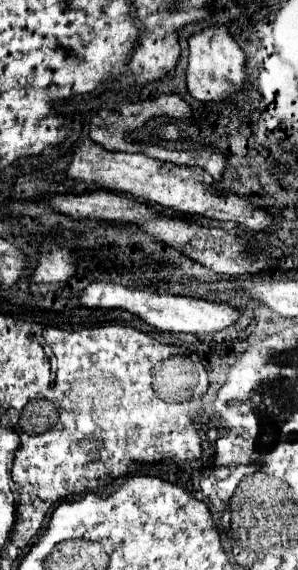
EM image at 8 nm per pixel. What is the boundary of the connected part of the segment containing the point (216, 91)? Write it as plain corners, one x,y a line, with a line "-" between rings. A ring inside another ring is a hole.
224,26
204,28
202,32
194,34
190,40
190,58
186,70
188,92
196,100
226,100
236,92
242,92
246,86
246,56
238,42
228,34

